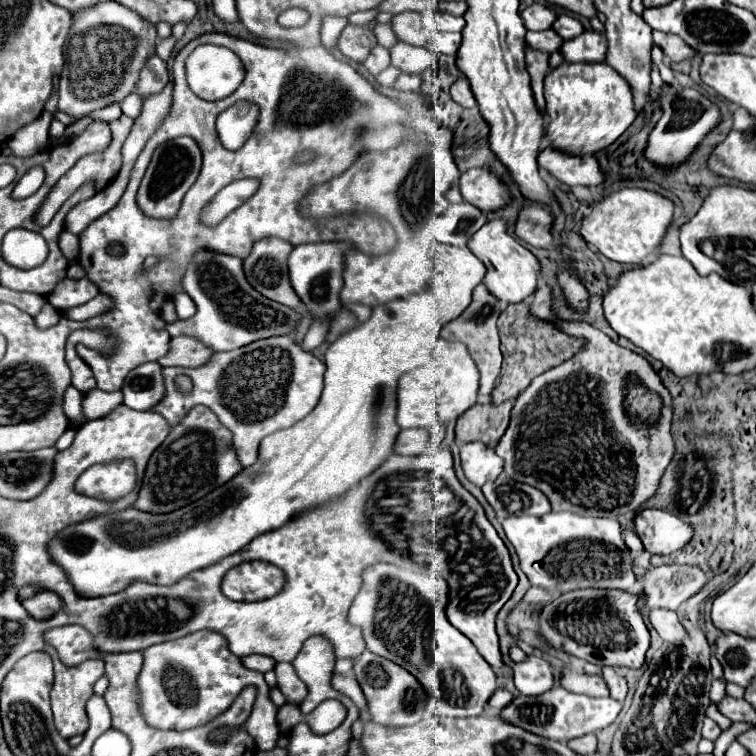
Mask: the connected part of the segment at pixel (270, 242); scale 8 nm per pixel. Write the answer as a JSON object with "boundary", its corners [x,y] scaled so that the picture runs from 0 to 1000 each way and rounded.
{"boundary":[[[348,315],[337,320],[332,336],[321,344],[329,376],[351,394],[377,402],[388,410],[398,407],[396,392],[388,386],[380,362],[380,339],[388,325],[369,315]]]}

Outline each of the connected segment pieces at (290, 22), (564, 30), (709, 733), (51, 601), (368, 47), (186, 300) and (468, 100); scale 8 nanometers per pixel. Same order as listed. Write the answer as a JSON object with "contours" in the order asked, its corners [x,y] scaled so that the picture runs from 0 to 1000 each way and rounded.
{"contours":[[[[382,11],[382,13],[369,19],[369,32],[380,34],[380,37],[401,34],[406,26],[409,26],[409,16],[401,11]]],[[[745,19],[745,21],[739,21],[734,29],[731,29],[731,34],[729,34],[745,53],[753,53],[753,50],[761,50],[761,48],[766,48],[769,42],[771,42],[771,34],[769,34],[769,29],[763,26],[763,24],[758,24],[758,21],[750,21],[750,19]]],[[[933,950],[933,958],[929,962],[929,975],[935,976],[935,979],[948,979],[948,974],[954,971],[954,963],[951,963],[951,958],[946,958],[943,952],[938,952],[938,950]]],[[[56,782],[29,795],[36,810],[48,819],[67,817],[75,811],[75,787],[67,782]]],[[[459,32],[456,40],[448,48],[446,63],[462,79],[467,79],[467,82],[483,82],[483,77],[488,74],[488,69],[493,66],[496,58],[499,58],[499,53],[496,53],[493,40],[485,40],[480,34]]],[[[239,384],[229,394],[231,394],[231,407],[234,407],[234,421],[237,423],[245,423],[245,421],[250,421],[250,418],[258,415],[258,402],[255,402],[255,397],[253,397],[253,392],[247,386]]],[[[607,106],[602,111],[602,116],[597,116],[597,130],[612,140],[612,143],[626,143],[628,140],[628,130],[626,130],[626,122],[623,116],[615,111],[615,106]]]]}

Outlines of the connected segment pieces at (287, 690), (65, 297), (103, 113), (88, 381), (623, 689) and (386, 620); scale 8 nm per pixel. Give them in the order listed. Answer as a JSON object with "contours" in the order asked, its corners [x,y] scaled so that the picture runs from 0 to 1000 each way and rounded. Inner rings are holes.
{"contours":[[[[369,876],[364,881],[364,892],[366,892],[369,913],[377,918],[377,923],[382,923],[380,929],[398,931],[401,923],[406,921],[406,907],[393,897],[388,881],[382,876]]],[[[83,368],[73,384],[62,392],[62,397],[78,410],[86,413],[91,407],[107,405],[112,399],[118,399],[126,392],[128,381],[118,368],[107,368],[107,370],[97,370],[97,368]]],[[[147,138],[147,140],[139,140],[139,143],[134,143],[134,146],[126,146],[123,151],[115,151],[115,156],[131,159],[131,161],[147,161],[147,159],[157,156],[161,151],[163,148],[160,148],[157,138]]],[[[89,454],[86,476],[94,487],[94,495],[97,495],[97,511],[104,516],[104,519],[115,519],[120,513],[126,513],[126,500],[123,500],[123,492],[120,487],[102,471],[101,460],[97,466],[89,463],[91,460],[99,460],[99,455]]],[[[803,881],[803,884],[798,884],[798,897],[808,913],[808,923],[813,923],[816,929],[824,929],[829,921],[829,913],[832,913],[827,894],[821,894],[819,889],[813,889],[811,884]]],[[[520,746],[488,749],[480,757],[480,775],[462,807],[462,823],[480,831],[485,860],[533,881],[565,910],[567,942],[602,950],[634,947],[657,910],[655,889],[623,847],[599,831],[589,817],[589,767],[581,759],[570,762],[567,770],[562,770],[562,786],[538,767],[541,759]],[[573,881],[581,884],[581,894],[562,892]],[[589,894],[597,905],[589,905]]]]}

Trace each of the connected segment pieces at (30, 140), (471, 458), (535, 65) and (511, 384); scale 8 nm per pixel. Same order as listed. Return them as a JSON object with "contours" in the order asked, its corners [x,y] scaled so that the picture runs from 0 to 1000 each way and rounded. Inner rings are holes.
{"contours":[[[[57,148],[46,161],[25,169],[20,180],[12,185],[12,196],[20,206],[44,206],[49,198],[60,198],[65,190],[65,164],[70,153],[65,148]]],[[[620,585],[610,590],[610,614],[615,630],[631,643],[657,635],[657,630],[665,624],[665,608],[652,593],[644,593],[636,585]]],[[[697,63],[697,95],[702,98],[702,116],[708,124],[708,135],[713,140],[713,146],[721,146],[721,132],[718,132],[718,103],[724,98],[724,77],[718,69],[705,69],[702,63]]],[[[694,399],[687,402],[673,402],[668,413],[657,423],[657,434],[663,442],[663,466],[665,466],[665,484],[663,495],[657,500],[657,508],[649,521],[652,534],[663,534],[668,529],[681,529],[708,497],[724,492],[726,487],[742,481],[758,466],[771,460],[769,450],[755,450],[745,439],[734,437],[729,429],[710,423],[708,418],[700,418],[700,405]]]]}

